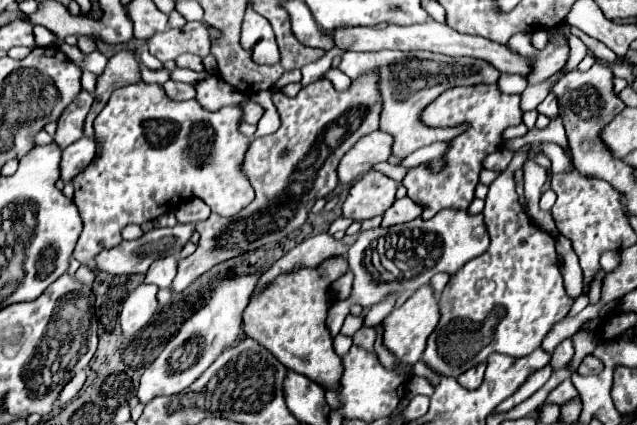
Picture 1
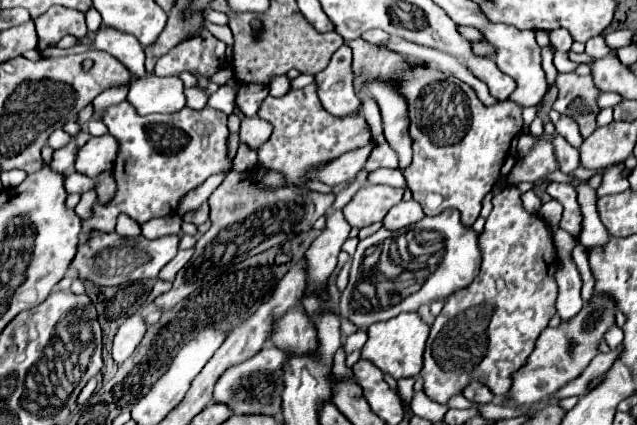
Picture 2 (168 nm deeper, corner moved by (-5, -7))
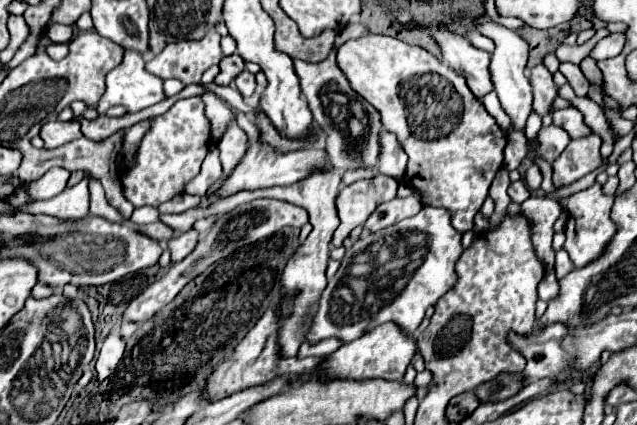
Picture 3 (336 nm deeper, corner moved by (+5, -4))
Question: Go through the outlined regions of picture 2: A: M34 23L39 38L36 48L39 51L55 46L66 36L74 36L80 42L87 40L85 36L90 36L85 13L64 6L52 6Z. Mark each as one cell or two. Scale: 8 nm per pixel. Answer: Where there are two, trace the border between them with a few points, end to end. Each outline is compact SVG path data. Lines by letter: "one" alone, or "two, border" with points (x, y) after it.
A: one

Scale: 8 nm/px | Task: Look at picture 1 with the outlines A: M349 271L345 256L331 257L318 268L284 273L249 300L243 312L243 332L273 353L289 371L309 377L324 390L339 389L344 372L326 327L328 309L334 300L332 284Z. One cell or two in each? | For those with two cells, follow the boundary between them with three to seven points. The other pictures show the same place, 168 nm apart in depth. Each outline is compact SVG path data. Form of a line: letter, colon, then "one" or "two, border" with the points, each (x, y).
A: one

